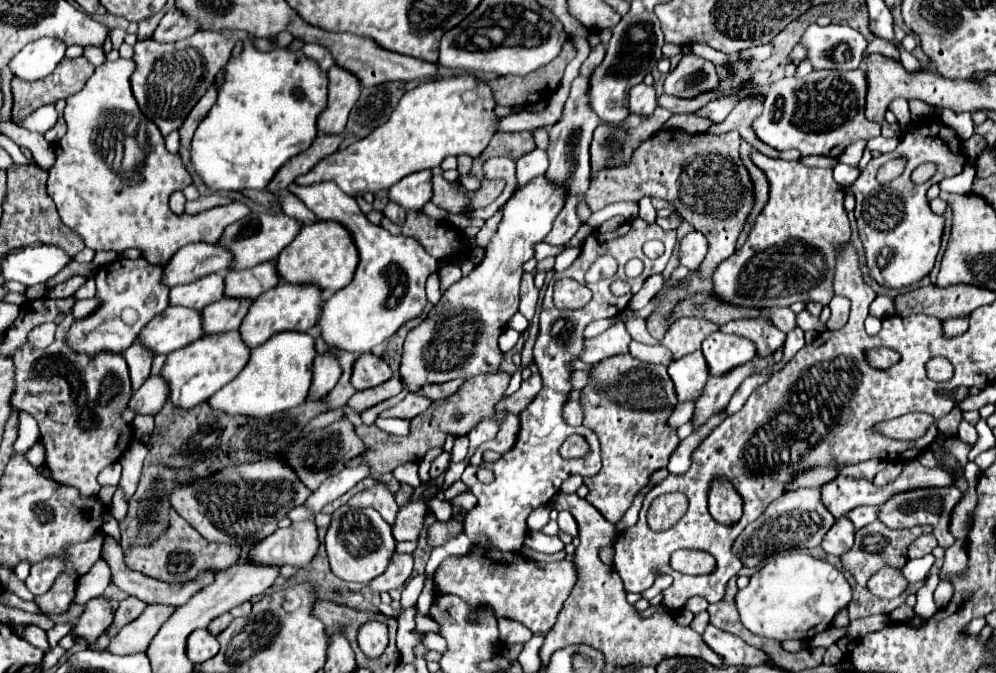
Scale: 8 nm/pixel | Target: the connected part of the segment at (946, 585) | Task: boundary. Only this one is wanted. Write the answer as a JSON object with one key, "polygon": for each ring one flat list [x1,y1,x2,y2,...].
{"polygon":[[940,580,938,588,934,590,934,602,936,602,936,606,938,606,938,608,944,608,944,606,950,602,952,594,954,594,954,586,952,586,950,582]]}

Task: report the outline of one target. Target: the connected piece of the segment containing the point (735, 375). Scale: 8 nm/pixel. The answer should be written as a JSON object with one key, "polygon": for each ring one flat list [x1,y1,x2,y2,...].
{"polygon":[[748,362,748,364,732,368,730,372,722,374,722,376,710,376,708,384,704,388,704,394,696,400,694,428,698,428,702,422,706,422,708,416,722,412,726,408,730,396,734,394,734,390,742,384,742,380,746,380,752,374,754,374,754,364]]}

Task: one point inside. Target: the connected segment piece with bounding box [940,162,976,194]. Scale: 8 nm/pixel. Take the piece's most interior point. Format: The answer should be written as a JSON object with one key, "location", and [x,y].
{"location":[962,184]}

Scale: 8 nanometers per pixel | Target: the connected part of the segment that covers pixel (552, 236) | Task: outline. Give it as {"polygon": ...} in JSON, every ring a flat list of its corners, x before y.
{"polygon":[[578,194,570,196,562,208,562,212,556,216,554,220,554,228,550,230,550,234,544,238,546,244,552,244,552,246,562,246,566,242,570,242,570,238,578,232,578,228,582,226,578,214,576,214,576,208,580,204,580,198]]}

